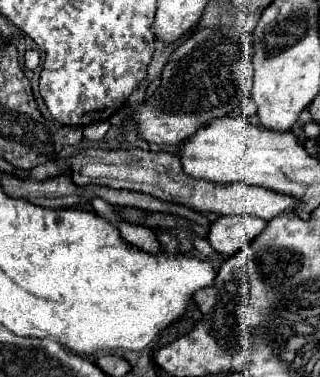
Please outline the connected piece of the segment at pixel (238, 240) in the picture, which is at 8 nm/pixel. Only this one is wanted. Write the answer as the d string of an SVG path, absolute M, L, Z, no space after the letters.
M220 216L208 230L206 240L210 242L210 246L224 254L230 256L238 250L242 250L246 244L250 244L266 226L266 222L262 218L254 218L254 216Z

